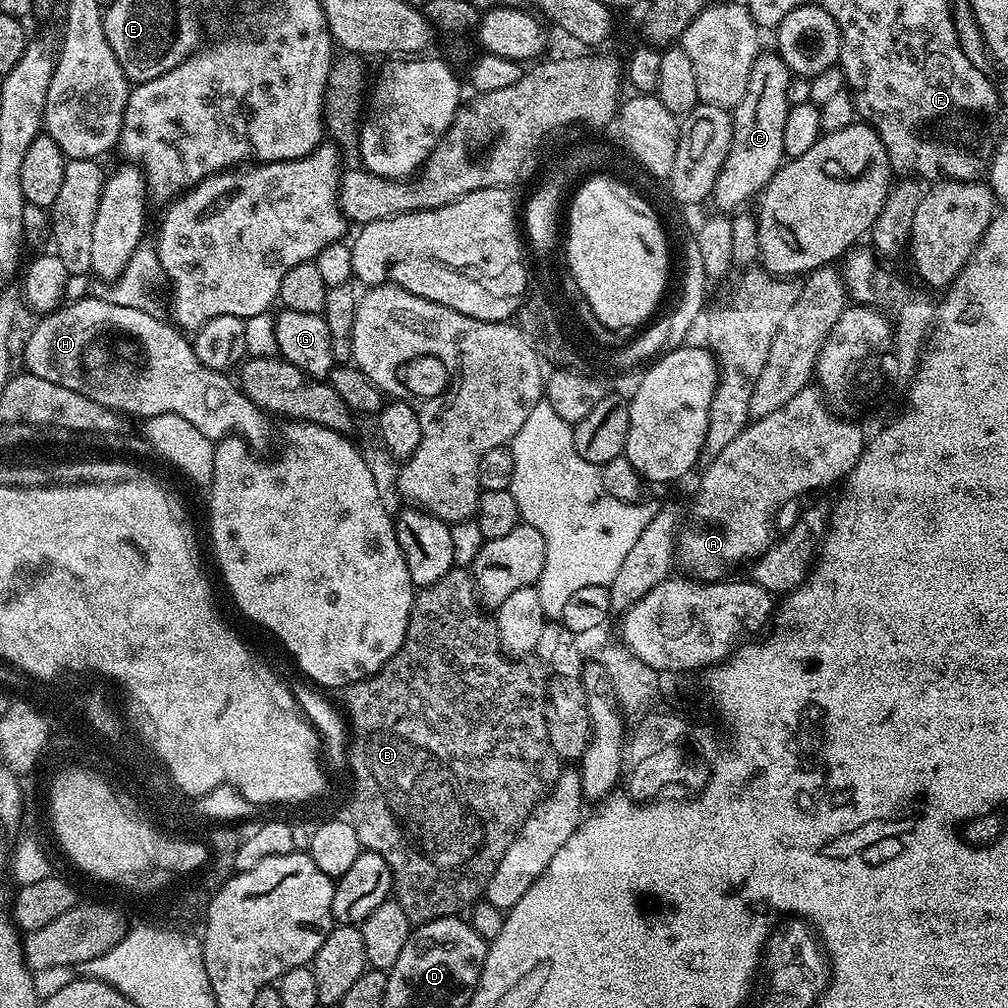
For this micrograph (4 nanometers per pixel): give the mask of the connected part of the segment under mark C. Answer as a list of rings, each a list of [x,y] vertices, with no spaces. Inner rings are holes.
[[[775,50],[761,51],[750,66],[750,82],[746,82],[746,94],[742,94],[742,102],[732,112],[730,150],[726,154],[726,162],[722,162],[718,182],[714,182],[710,197],[711,203],[720,207],[717,209],[743,209],[747,205],[744,203],[751,196],[752,199],[759,197],[772,175],[785,163],[782,130],[786,126],[786,114],[790,107],[787,90],[793,83],[794,73]]]

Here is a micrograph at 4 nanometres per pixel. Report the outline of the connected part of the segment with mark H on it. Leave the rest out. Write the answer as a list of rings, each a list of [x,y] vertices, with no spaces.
[[[96,296],[89,300],[76,300],[73,304],[65,303],[55,312],[37,319],[24,347],[23,367],[38,378],[46,378],[46,382],[66,386],[66,390],[78,390],[78,394],[86,394],[86,398],[125,417],[147,418],[173,412],[178,414],[178,418],[186,418],[190,426],[202,430],[202,434],[213,442],[233,432],[240,433],[250,442],[262,439],[265,413],[240,391],[237,381],[233,377],[231,380],[231,375],[202,366],[192,349],[192,340],[184,337],[187,335],[171,323],[168,325],[150,313],[143,308],[118,306],[109,298],[99,300]]]

